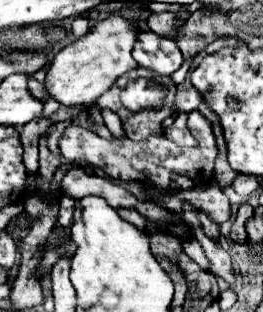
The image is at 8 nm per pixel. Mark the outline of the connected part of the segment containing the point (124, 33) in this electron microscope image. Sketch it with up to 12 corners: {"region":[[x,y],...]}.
{"region":[[110,16],[54,56],[48,96],[94,106],[138,68],[136,26]]}

